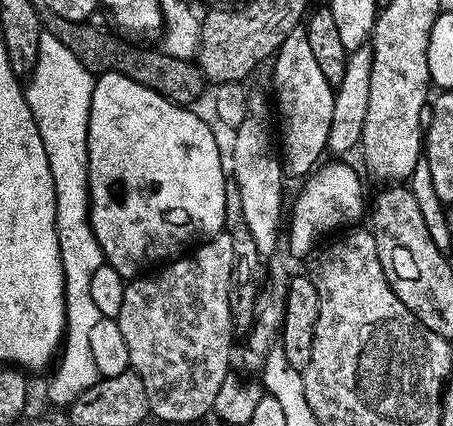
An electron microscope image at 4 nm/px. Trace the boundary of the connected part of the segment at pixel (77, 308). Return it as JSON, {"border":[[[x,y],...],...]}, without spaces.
{"border":[[[43,33],[40,37],[40,53],[38,54],[38,64],[34,67],[33,75],[29,76],[28,82],[25,84],[24,90],[26,92],[26,100],[30,106],[30,112],[34,114],[34,120],[36,125],[40,129],[40,137],[44,141],[44,149],[48,153],[48,161],[50,162],[50,168],[52,169],[52,181],[54,182],[54,192],[58,195],[56,201],[56,233],[58,234],[58,244],[60,245],[60,261],[62,262],[62,268],[64,269],[64,289],[66,290],[66,329],[64,332],[64,346],[61,348],[60,354],[56,359],[56,366],[53,368],[54,376],[46,383],[46,399],[54,407],[63,407],[63,409],[69,408],[72,403],[76,401],[78,397],[85,390],[88,390],[95,382],[100,379],[96,363],[92,359],[91,350],[91,330],[95,326],[96,321],[102,319],[100,310],[96,307],[91,296],[91,284],[92,277],[95,276],[96,271],[100,269],[104,260],[102,258],[102,250],[100,245],[96,241],[96,237],[92,233],[90,228],[90,170],[88,169],[88,117],[90,116],[90,102],[92,101],[92,89],[94,88],[95,76],[89,71],[88,68],[85,71],[62,71],[62,42],[58,40],[58,36],[53,33]]]}

